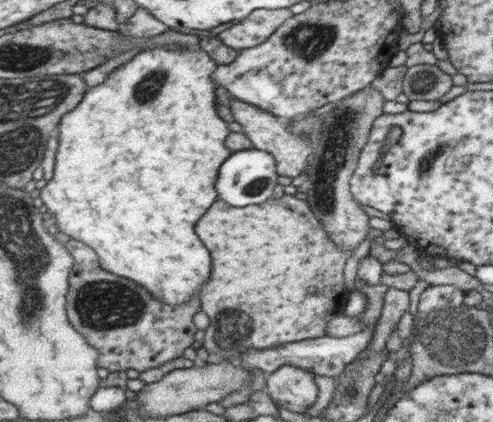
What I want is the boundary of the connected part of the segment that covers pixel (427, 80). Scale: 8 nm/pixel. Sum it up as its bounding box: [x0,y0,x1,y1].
[403,64,453,100]

